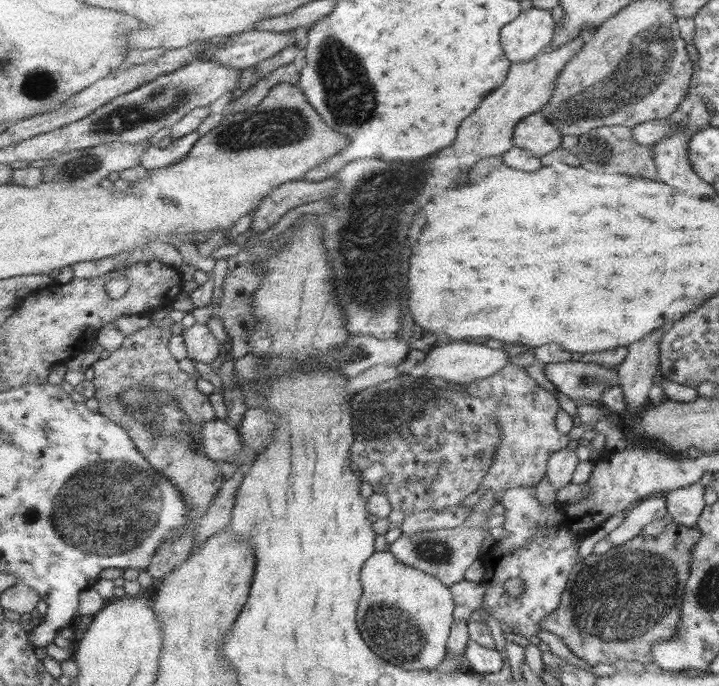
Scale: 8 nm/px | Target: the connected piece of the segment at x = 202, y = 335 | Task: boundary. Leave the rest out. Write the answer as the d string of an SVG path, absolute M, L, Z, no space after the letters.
M196 322L184 332L188 357L193 360L214 364L222 352L222 345L218 338L212 334L208 324Z

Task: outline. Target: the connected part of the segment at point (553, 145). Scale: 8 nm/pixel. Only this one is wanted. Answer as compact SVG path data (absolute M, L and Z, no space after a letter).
M544 112L531 114L516 127L516 146L530 150L534 156L542 158L562 148L564 134L544 116Z

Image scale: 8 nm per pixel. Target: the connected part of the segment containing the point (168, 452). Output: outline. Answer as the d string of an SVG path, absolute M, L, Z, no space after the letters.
M152 323L127 337L120 350L96 361L91 372L100 411L128 430L142 455L180 488L186 504L192 508L189 524L176 539L170 539L160 547L149 566L150 573L159 583L190 558L198 540L196 528L231 475L227 463L219 463L203 452L204 432L218 415L211 396L198 388L198 380L184 372L180 360L170 352L172 336L174 330L171 327Z

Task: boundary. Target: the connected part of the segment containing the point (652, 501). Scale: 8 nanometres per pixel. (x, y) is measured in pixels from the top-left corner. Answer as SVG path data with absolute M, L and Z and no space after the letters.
M664 495L644 499L644 502L640 502L638 506L631 507L628 510L628 516L624 518L624 522L616 530L608 534L605 539L612 540L614 546L620 545L640 535L642 530L654 520L667 516L668 512Z

